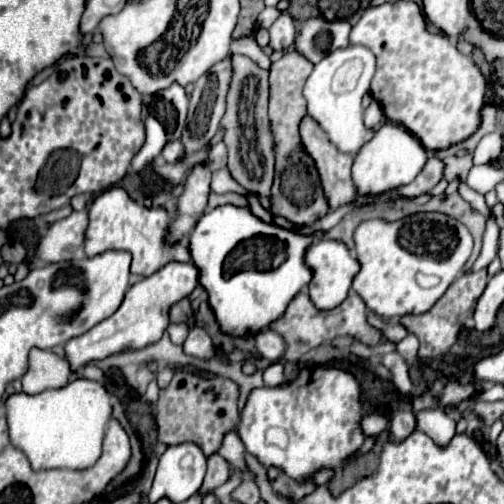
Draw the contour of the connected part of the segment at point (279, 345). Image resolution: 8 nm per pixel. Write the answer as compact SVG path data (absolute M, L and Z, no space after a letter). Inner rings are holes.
M272 330L256 332L254 346L260 352L260 356L264 356L268 360L282 360L284 340L282 340L282 336L276 336L276 332L272 332Z

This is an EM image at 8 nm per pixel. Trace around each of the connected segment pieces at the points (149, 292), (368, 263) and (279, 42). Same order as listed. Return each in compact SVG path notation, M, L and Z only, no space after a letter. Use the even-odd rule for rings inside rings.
M168 262L152 276L130 286L122 306L110 318L64 344L64 358L68 360L70 370L78 372L90 362L104 360L124 350L140 350L158 342L168 328L168 308L194 292L194 288L198 286L198 274L200 272L192 262Z
M418 212L396 222L364 220L354 230L354 244L360 272L352 282L352 290L382 318L428 312L460 276L472 254L468 228L440 212Z
M280 14L280 18L268 28L270 32L270 48L272 50L286 50L288 46L294 44L294 34L296 26L290 14Z

